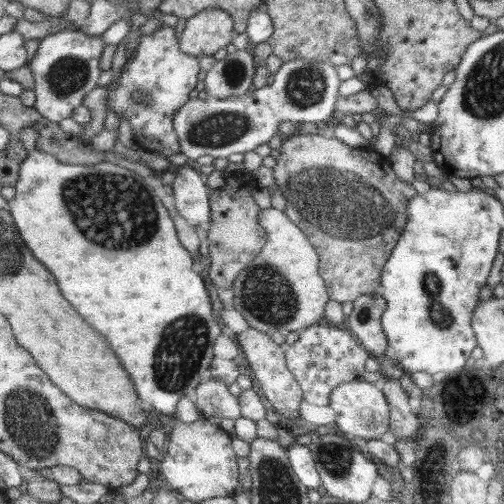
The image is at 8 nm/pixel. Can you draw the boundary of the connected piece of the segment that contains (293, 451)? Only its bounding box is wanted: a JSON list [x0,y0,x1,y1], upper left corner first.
[286,442,322,489]

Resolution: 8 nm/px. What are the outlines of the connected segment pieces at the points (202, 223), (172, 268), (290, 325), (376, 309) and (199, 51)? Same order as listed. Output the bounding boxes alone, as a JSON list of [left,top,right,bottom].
[[171,163,212,228],[7,149,221,416],[234,207,329,337],[346,292,389,357],[179,7,235,56]]

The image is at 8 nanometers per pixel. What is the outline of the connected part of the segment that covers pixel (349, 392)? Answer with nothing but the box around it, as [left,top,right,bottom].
[329,378,389,443]

